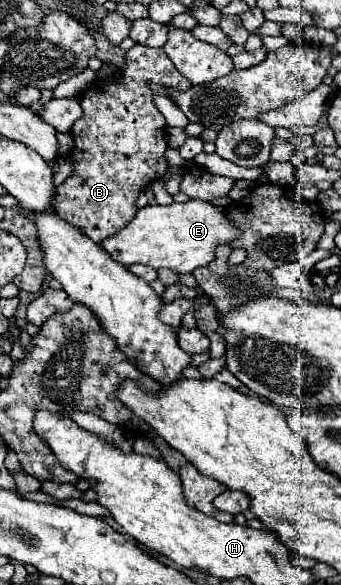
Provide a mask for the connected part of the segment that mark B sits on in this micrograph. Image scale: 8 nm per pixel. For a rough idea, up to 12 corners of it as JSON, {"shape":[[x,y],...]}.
{"shape":[[135,45],[95,79],[55,211],[99,245],[169,169],[149,83],[191,87]]}

